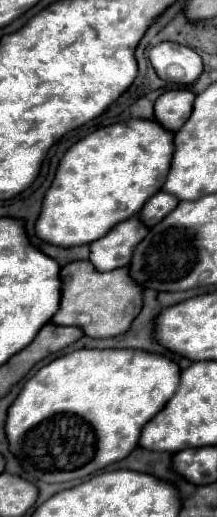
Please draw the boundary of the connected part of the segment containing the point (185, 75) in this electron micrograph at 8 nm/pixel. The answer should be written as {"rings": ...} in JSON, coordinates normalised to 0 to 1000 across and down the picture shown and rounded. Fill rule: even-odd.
{"rings":[[[733,83],[687,103],[696,126],[714,130],[724,145],[760,157],[806,161],[889,161],[926,137],[926,110],[825,83]]]}

